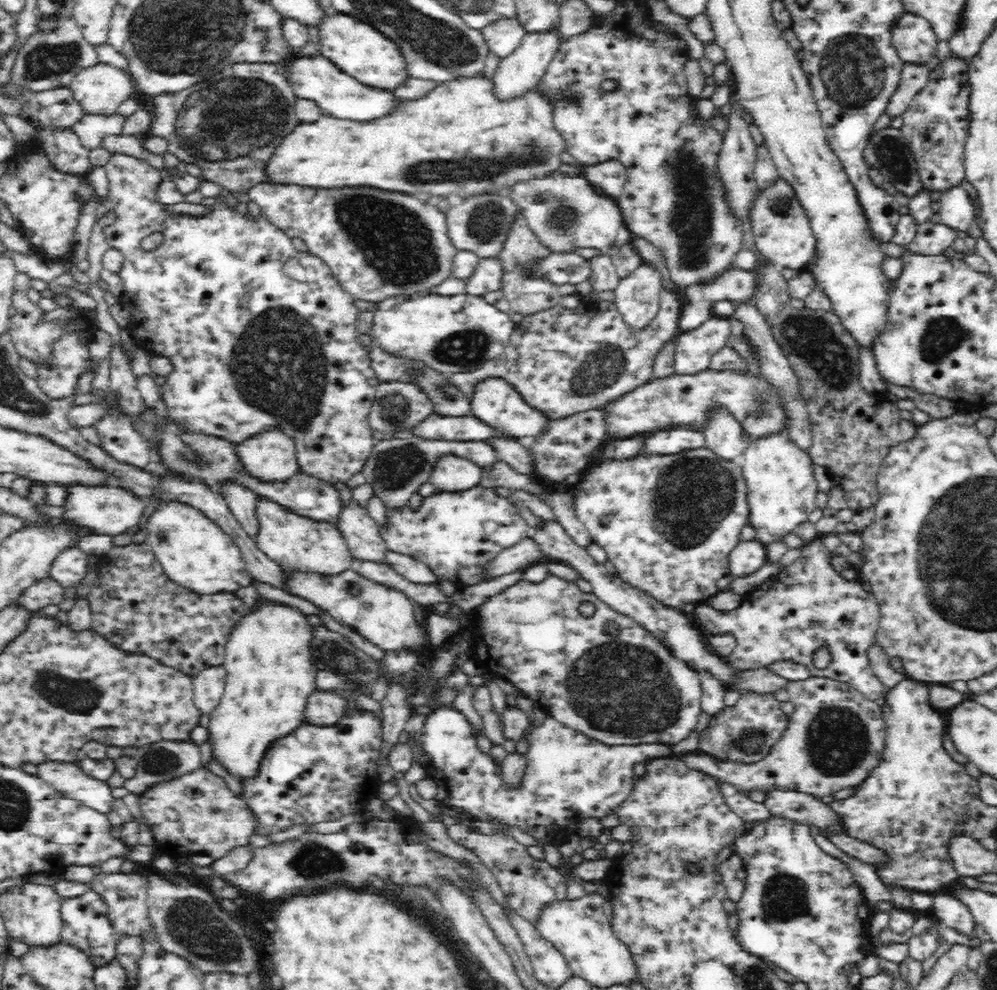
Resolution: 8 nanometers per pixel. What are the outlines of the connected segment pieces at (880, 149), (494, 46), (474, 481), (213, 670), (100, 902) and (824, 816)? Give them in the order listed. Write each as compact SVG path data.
M880 128L876 132L872 132L868 142L864 148L864 163L874 171L882 174L885 182L890 182L898 193L902 193L908 197L913 197L922 193L925 189L921 182L921 175L917 166L916 155L913 154L910 146L910 139L902 130L898 128Z
M517 18L500 19L485 26L482 30L490 52L498 58L512 54L526 36L526 29Z
M450 455L440 458L430 476L430 484L439 491L461 491L480 485L481 466L466 458Z
M223 665L208 666L191 677L193 684L193 703L203 713L210 714L220 703L224 693L227 672Z
M92 888L84 894L72 898L65 898L61 904L61 938L76 947L86 951L88 955L98 961L99 965L106 965L114 959L113 950L117 945L118 933L108 919L108 903L100 893Z
M773 786L766 792L764 798L765 807L770 815L780 815L798 823L820 828L822 836L825 836L825 828L834 823L840 823L837 814L830 807L814 795L802 791L785 791Z

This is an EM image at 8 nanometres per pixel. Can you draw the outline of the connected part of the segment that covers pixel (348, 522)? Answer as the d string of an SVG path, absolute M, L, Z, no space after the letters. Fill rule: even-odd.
M353 500L348 502L348 505L343 506L335 525L346 539L353 558L386 564L388 545L366 507Z

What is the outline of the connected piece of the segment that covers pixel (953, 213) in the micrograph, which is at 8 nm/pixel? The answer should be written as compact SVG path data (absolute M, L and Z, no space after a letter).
M954 186L941 193L938 213L942 219L941 224L960 232L960 235L966 234L975 216L972 198L961 186Z

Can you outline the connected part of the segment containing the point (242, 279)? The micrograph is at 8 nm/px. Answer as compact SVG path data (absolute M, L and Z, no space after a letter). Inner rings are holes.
M113 154L102 168L109 179L110 193L106 199L98 202L96 217L105 220L103 233L106 244L120 250L124 255L122 268L117 274L124 281L124 293L121 299L126 302L132 320L128 330L136 346L150 351L153 355L166 356L172 364L172 372L166 376L164 384L159 386L163 394L162 400L168 410L164 418L171 420L182 433L216 437L232 444L244 442L255 435L280 431L294 441L301 470L332 486L338 482L346 483L354 474L362 472L376 442L372 437L373 430L367 416L370 414L374 393L380 381L371 367L366 346L360 342L361 333L356 328L361 310L356 306L355 296L336 279L332 267L312 251L298 252L292 244L292 237L262 213L254 218L249 212L241 212L240 208L222 205L215 205L214 210L208 210L204 216L174 216L166 213L164 206L155 199L156 186L163 181L161 171L134 156ZM152 232L160 232L164 236L162 246L156 248L160 250L158 264L148 264L148 260L144 258L148 252L140 246L140 240L152 236Z

